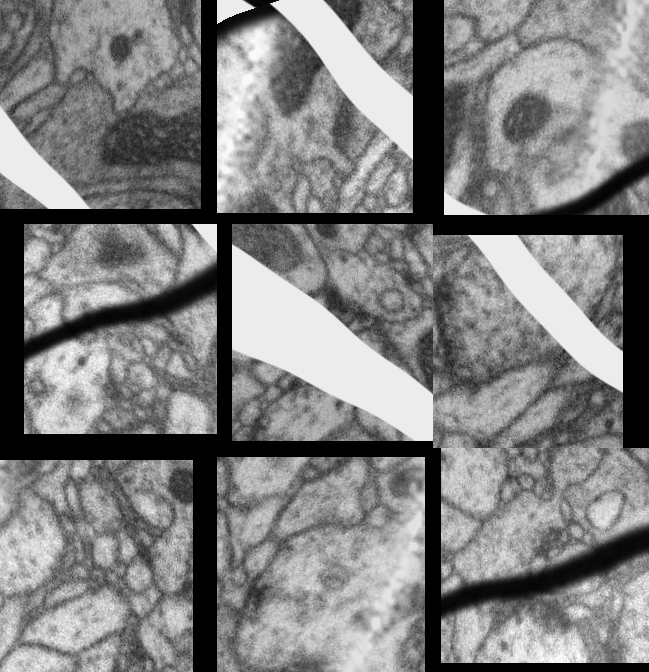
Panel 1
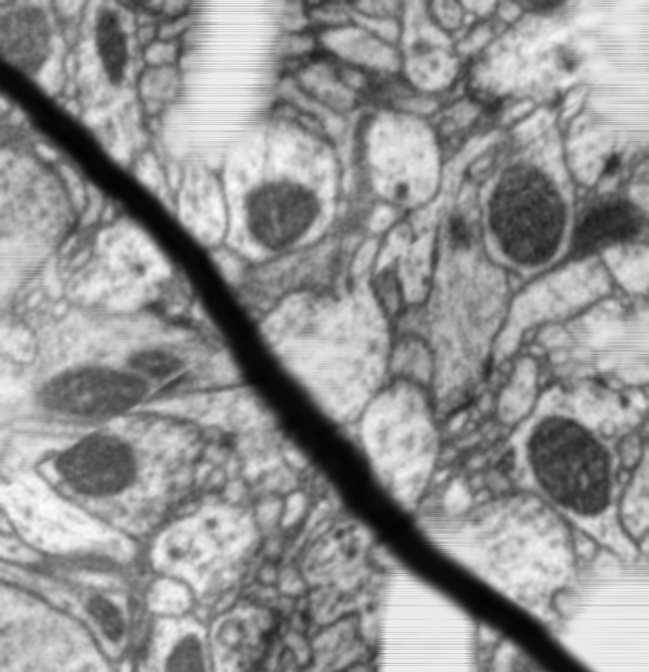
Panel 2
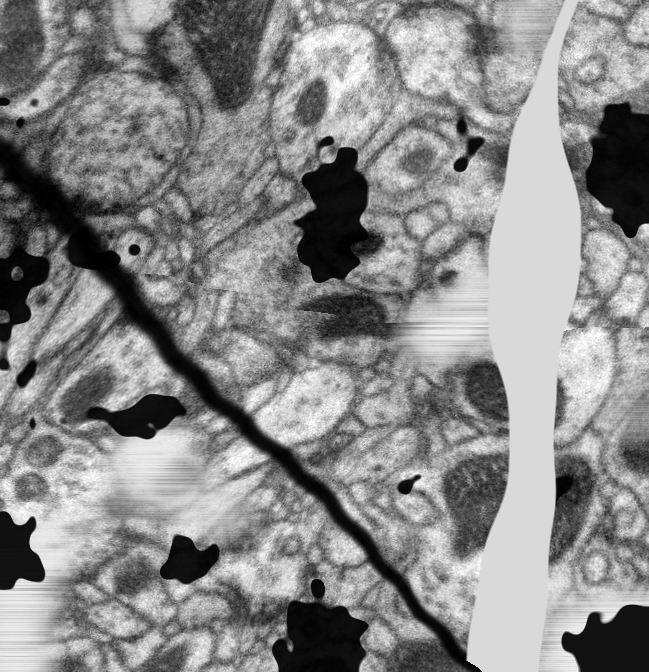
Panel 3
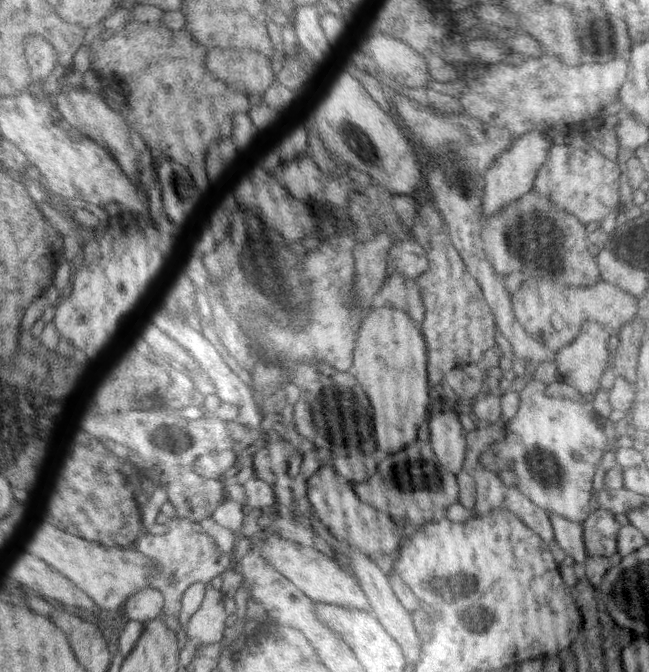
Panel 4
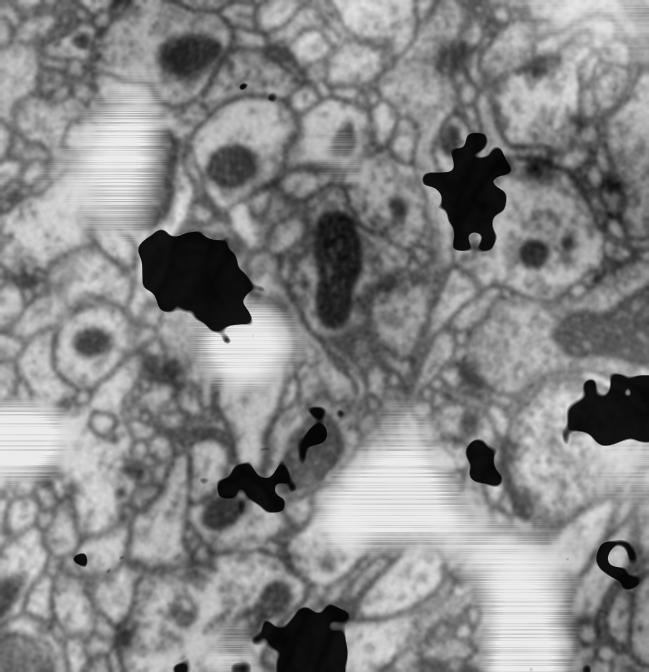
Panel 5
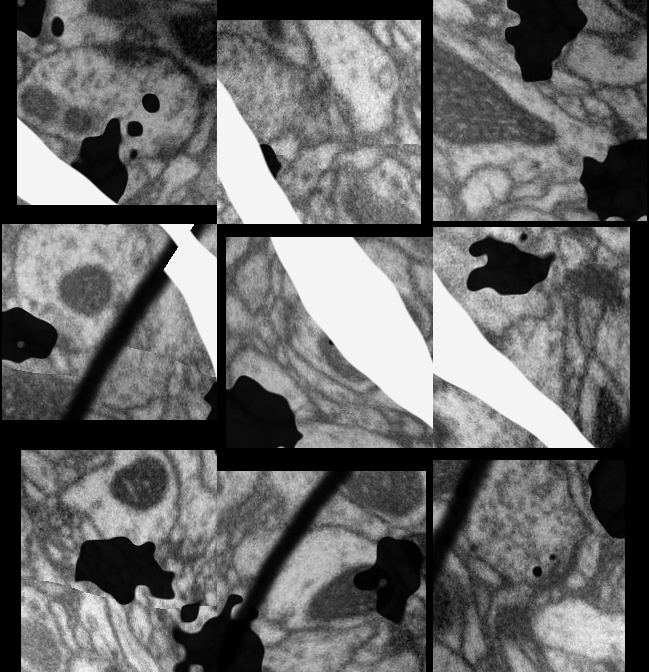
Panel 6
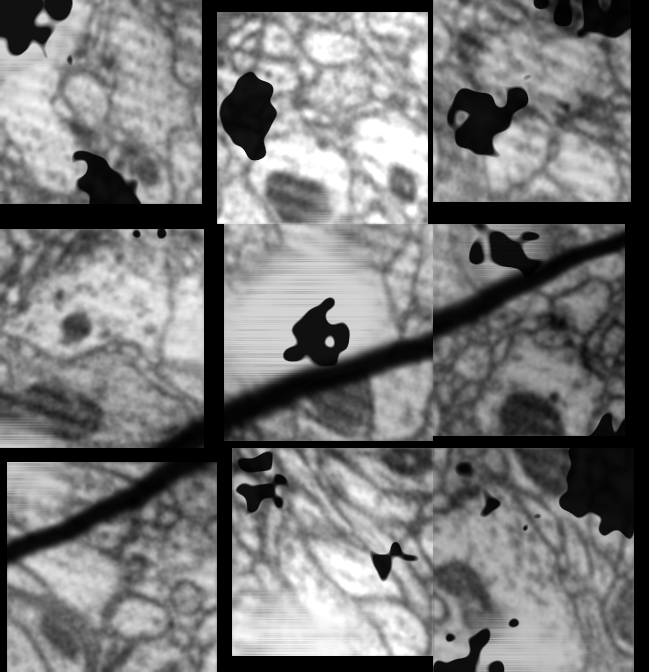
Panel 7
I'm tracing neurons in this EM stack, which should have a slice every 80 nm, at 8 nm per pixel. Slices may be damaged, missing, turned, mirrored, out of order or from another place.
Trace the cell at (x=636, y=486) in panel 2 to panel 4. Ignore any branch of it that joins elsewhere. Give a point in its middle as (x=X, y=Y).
(x=601, y=528)

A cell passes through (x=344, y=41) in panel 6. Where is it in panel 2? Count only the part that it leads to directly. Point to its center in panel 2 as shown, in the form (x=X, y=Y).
(x=403, y=447)

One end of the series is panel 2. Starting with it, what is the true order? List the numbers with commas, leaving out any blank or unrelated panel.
2, 7, 4, 1, 5, 3, 6

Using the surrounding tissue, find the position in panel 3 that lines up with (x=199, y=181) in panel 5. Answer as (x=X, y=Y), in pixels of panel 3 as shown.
(x=487, y=430)

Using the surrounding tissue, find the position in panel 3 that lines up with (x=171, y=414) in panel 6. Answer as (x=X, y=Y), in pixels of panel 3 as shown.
(x=172, y=222)

